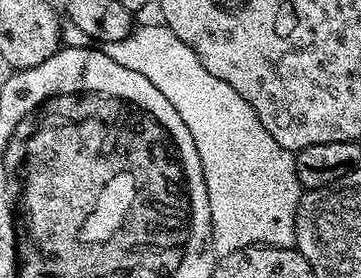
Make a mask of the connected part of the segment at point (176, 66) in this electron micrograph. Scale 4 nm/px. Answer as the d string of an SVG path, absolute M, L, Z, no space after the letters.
M164 25L134 26L123 41L107 41L100 44L99 49L107 53L111 61L127 65L127 69L135 69L135 73L143 73L143 77L175 105L175 113L183 117L183 125L191 132L203 165L211 205L214 256L258 245L294 246L297 207L303 194L295 173L294 152L283 149L283 145L263 129L263 121L259 121L255 109L251 109L227 81L219 81L219 77L207 73L199 57Z

